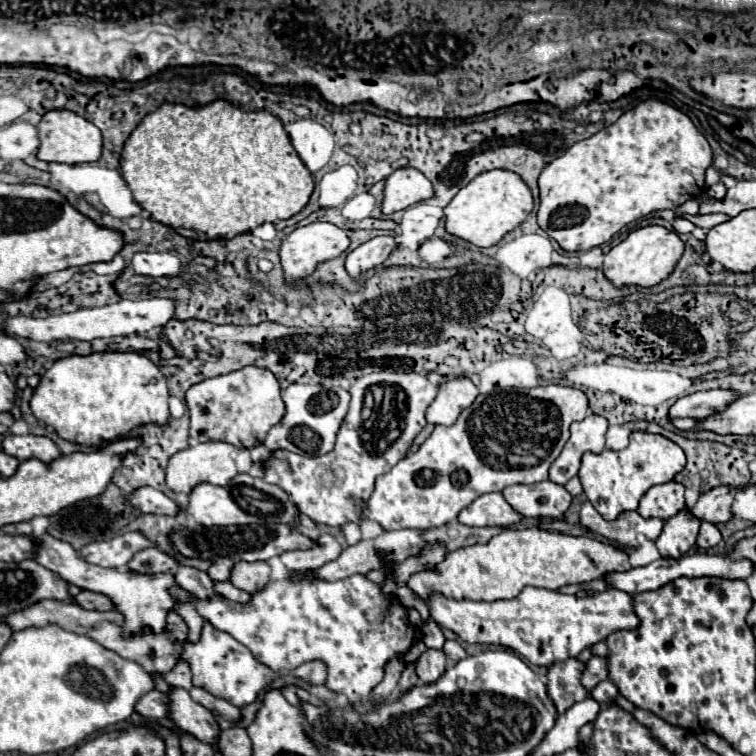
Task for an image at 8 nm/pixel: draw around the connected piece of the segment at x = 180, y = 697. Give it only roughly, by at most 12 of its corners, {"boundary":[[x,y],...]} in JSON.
{"boundary":[[171,689],[169,719],[215,749],[221,727],[189,691]]}

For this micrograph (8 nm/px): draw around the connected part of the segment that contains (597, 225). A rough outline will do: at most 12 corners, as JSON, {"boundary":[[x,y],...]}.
{"boundary":[[649,99],[539,177],[567,253],[705,189],[707,139]]}

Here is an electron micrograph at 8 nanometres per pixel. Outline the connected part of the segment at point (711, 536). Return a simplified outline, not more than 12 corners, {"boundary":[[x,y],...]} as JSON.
{"boundary":[[701,523],[697,545],[711,549],[721,541],[717,525]]}

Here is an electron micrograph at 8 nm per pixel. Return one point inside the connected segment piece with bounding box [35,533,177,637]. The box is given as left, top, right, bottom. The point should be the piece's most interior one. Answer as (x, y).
(144, 600)

